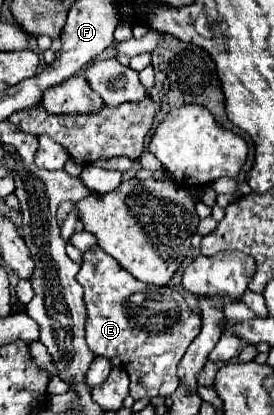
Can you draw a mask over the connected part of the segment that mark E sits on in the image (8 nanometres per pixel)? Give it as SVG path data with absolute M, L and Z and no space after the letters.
M100 247L88 249L84 253L82 269L78 273L78 283L84 287L84 303L88 309L88 323L86 323L86 343L94 355L102 357L118 357L130 375L130 395L138 399L152 399L152 397L170 397L178 387L176 367L186 353L186 347L198 335L200 319L198 315L186 305L184 297L178 289L172 287L154 287L146 283L138 283L124 271L110 255L106 255Z

